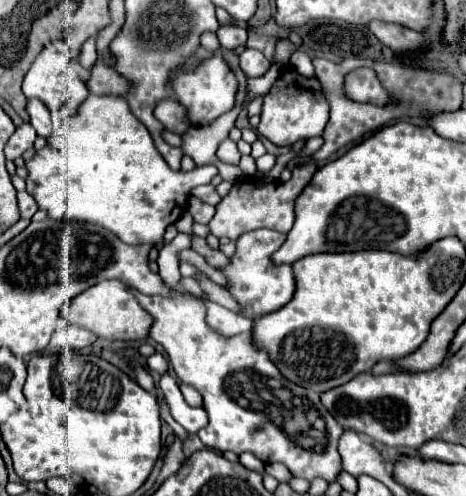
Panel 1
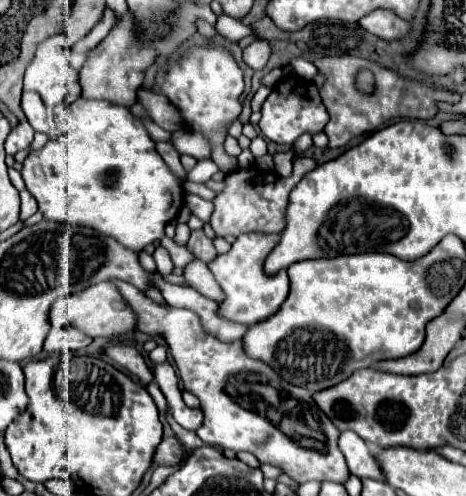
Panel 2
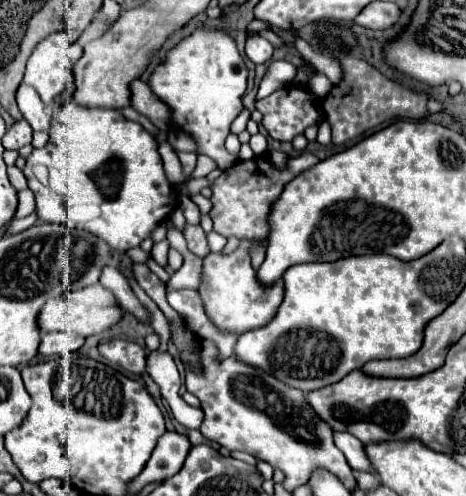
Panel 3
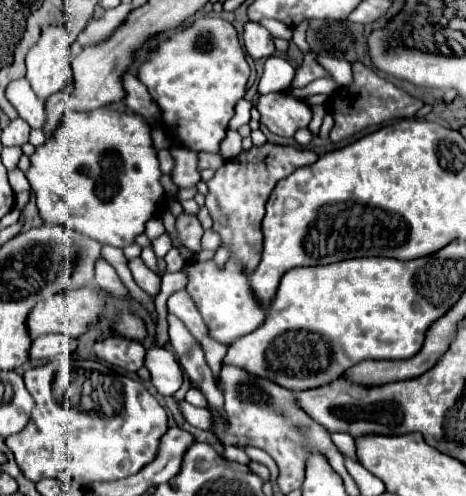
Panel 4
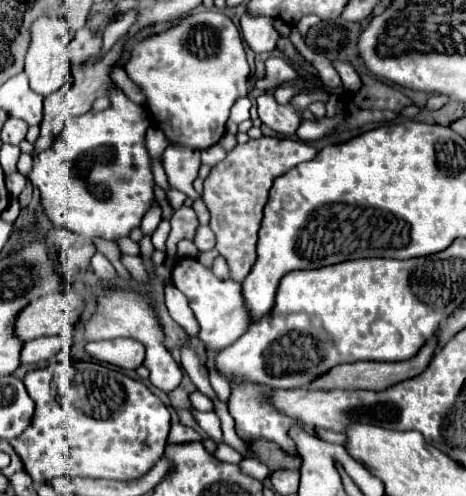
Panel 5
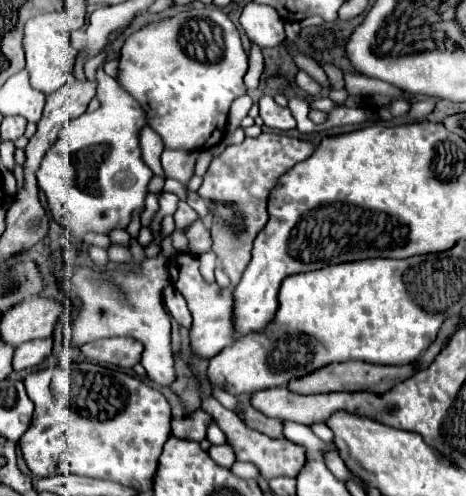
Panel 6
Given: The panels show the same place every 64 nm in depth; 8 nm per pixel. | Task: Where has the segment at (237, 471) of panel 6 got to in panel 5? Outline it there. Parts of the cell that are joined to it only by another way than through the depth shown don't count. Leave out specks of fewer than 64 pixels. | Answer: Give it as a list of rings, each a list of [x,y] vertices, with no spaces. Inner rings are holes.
[[[244,458],[244,460],[240,462],[240,470],[242,470],[244,474],[248,474],[248,476],[258,478],[258,480],[268,478],[268,468],[264,468],[264,464],[260,464],[258,460],[252,460],[252,458]]]

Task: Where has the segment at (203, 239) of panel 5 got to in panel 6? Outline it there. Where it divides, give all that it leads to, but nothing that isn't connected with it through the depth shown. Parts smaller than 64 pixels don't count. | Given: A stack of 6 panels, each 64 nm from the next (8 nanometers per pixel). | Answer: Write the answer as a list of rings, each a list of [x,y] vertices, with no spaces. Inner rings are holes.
[[[198,218],[194,220],[188,230],[184,230],[184,234],[188,236],[188,250],[192,254],[202,254],[208,252],[212,246],[212,238],[210,238],[210,230],[204,226],[204,222]]]

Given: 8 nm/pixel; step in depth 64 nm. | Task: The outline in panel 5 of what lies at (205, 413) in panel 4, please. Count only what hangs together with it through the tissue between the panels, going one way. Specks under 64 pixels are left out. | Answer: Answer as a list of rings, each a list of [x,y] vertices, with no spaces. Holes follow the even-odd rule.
[[[194,412],[194,418],[198,422],[198,426],[218,444],[222,442],[222,428],[220,428],[220,418],[214,414],[214,412]]]

